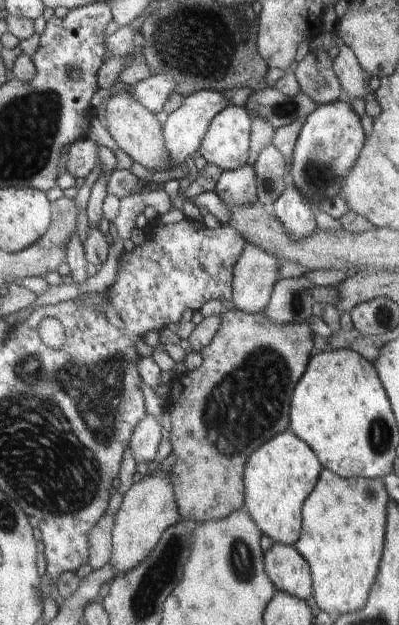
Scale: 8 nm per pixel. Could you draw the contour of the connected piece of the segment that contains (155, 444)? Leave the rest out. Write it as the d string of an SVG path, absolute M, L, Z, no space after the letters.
M151 415L137 427L131 447L138 463L148 464L158 457L158 449L160 449L162 437L164 437L162 428L163 426L158 422L158 419Z

